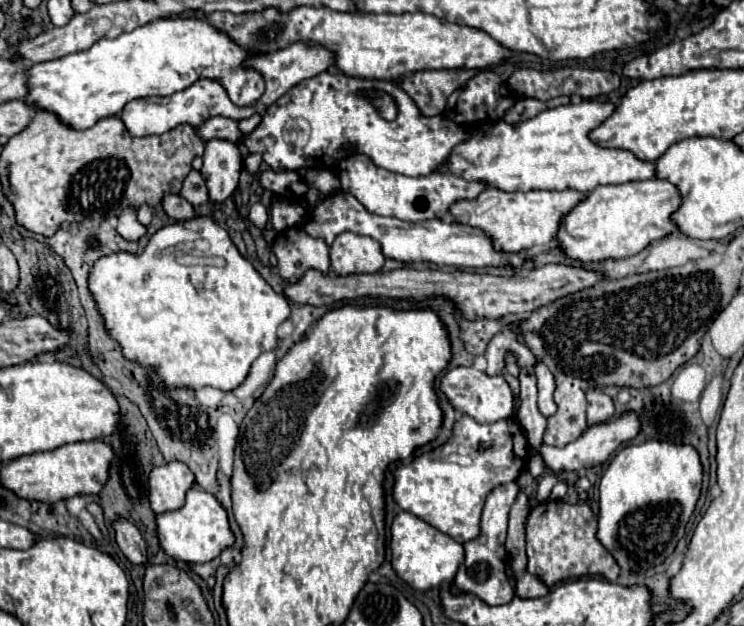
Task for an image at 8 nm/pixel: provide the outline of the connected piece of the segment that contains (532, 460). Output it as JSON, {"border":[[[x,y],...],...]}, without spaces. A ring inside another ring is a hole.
{"border":[[[531,453],[531,457],[529,457],[529,463],[527,463],[527,469],[529,469],[529,473],[533,475],[533,477],[541,477],[541,473],[545,473],[545,461],[543,461],[543,457],[541,457],[541,453]]]}

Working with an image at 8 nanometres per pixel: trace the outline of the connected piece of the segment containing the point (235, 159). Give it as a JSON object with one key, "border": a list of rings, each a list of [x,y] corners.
{"border":[[[223,139],[207,141],[201,175],[207,183],[209,197],[217,209],[237,189],[241,171],[243,171],[243,155],[237,143],[223,141]]]}

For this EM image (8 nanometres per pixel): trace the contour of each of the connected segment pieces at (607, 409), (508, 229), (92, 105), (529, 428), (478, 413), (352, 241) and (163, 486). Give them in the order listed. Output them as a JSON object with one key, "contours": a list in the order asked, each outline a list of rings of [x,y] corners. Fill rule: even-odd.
{"contours":[[[[599,389],[587,391],[587,403],[589,403],[589,407],[587,407],[587,423],[589,425],[605,423],[607,419],[611,419],[615,415],[613,399]]],[[[489,187],[475,201],[457,201],[449,211],[455,217],[455,221],[471,225],[471,227],[479,227],[485,233],[489,233],[495,249],[515,253],[515,251],[531,249],[533,245],[553,243],[557,239],[563,217],[571,209],[575,209],[575,205],[579,205],[579,201],[583,201],[583,197],[587,197],[587,195],[579,193],[579,191],[571,191],[571,189],[507,193],[507,191]]],[[[187,17],[187,19],[157,19],[143,27],[137,27],[129,33],[121,33],[115,39],[103,37],[103,41],[97,41],[91,49],[83,53],[71,53],[67,57],[59,57],[55,61],[45,61],[39,65],[33,65],[27,71],[29,77],[29,95],[27,99],[35,103],[41,109],[49,109],[61,117],[67,125],[75,129],[87,129],[95,125],[99,119],[111,117],[121,113],[121,109],[139,97],[151,97],[151,95],[171,95],[177,91],[183,91],[191,87],[199,79],[211,79],[219,81],[225,91],[229,93],[231,101],[235,105],[253,105],[265,91],[263,77],[257,69],[247,67],[245,59],[253,57],[251,49],[243,49],[227,37],[221,29],[215,29],[209,21],[201,17]]],[[[535,365],[521,367],[519,371],[521,383],[521,405],[517,411],[517,419],[529,439],[531,449],[539,449],[543,445],[543,433],[547,427],[547,417],[537,409],[537,381],[535,381]]],[[[455,367],[449,369],[441,379],[441,389],[457,411],[463,411],[465,415],[473,417],[479,423],[495,423],[513,417],[517,411],[517,405],[513,401],[513,389],[503,379],[503,375],[491,377],[483,371],[477,371],[475,367]]],[[[341,233],[331,243],[331,269],[335,275],[375,273],[383,267],[385,255],[381,245],[357,233]]],[[[171,461],[167,465],[155,467],[149,475],[149,501],[155,513],[167,513],[183,507],[187,491],[193,489],[195,475],[187,465]]]]}

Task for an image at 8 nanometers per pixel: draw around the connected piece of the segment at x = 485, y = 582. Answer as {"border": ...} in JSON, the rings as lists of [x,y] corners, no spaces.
{"border":[[[507,483],[507,485],[495,487],[485,501],[485,509],[483,509],[483,517],[481,517],[481,535],[485,537],[485,543],[469,541],[463,545],[465,561],[461,563],[453,583],[465,593],[473,593],[473,595],[481,597],[487,605],[505,605],[513,599],[513,585],[509,583],[509,577],[505,571],[505,559],[507,559],[505,537],[507,537],[509,509],[515,503],[519,491],[521,489],[517,483]]]}

